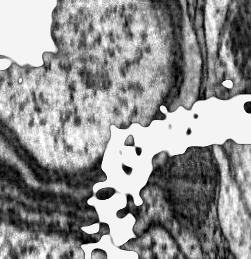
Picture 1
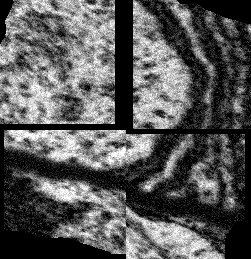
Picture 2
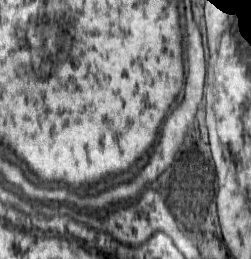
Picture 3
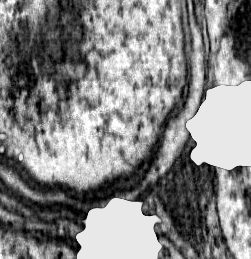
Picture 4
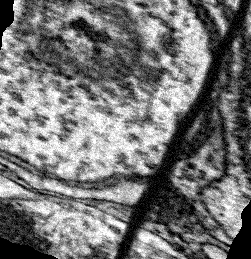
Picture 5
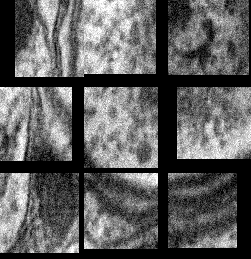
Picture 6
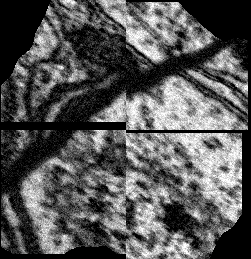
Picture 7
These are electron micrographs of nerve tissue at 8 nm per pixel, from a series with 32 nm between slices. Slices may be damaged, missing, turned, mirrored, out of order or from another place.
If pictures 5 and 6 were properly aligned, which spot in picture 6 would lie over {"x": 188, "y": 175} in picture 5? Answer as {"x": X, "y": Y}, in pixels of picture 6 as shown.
{"x": 90, "y": 212}

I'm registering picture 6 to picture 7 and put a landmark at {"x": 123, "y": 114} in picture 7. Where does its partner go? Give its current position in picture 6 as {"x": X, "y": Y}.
{"x": 119, "y": 113}

